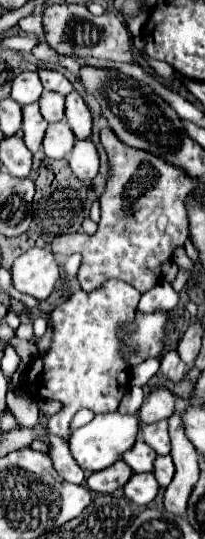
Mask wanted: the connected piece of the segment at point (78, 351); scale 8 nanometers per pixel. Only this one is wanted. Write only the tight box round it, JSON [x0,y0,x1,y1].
[23,280,141,439]

